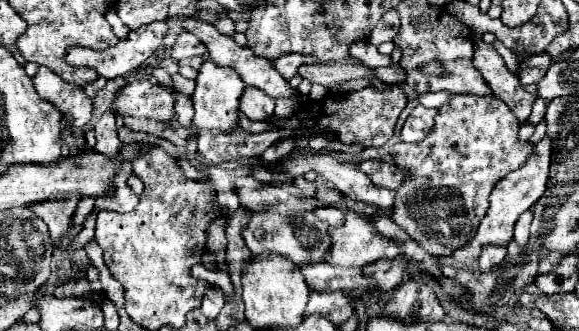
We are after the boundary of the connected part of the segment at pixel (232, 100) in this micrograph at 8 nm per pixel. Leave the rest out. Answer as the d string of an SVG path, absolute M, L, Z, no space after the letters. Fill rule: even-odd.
M211 59L203 61L197 77L197 87L193 93L193 105L195 105L195 117L193 125L197 129L225 129L229 131L233 125L237 125L237 111L239 111L239 97L245 89L245 83L241 83L241 77L235 71L229 71L229 67L217 67Z

